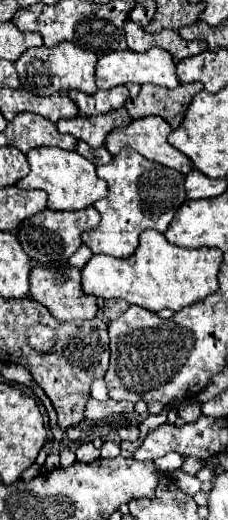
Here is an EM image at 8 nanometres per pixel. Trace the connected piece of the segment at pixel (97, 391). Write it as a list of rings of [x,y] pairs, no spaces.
[[[99,378],[91,384],[91,398],[95,400],[109,400],[109,394],[107,394],[107,386],[105,386],[105,380]]]

